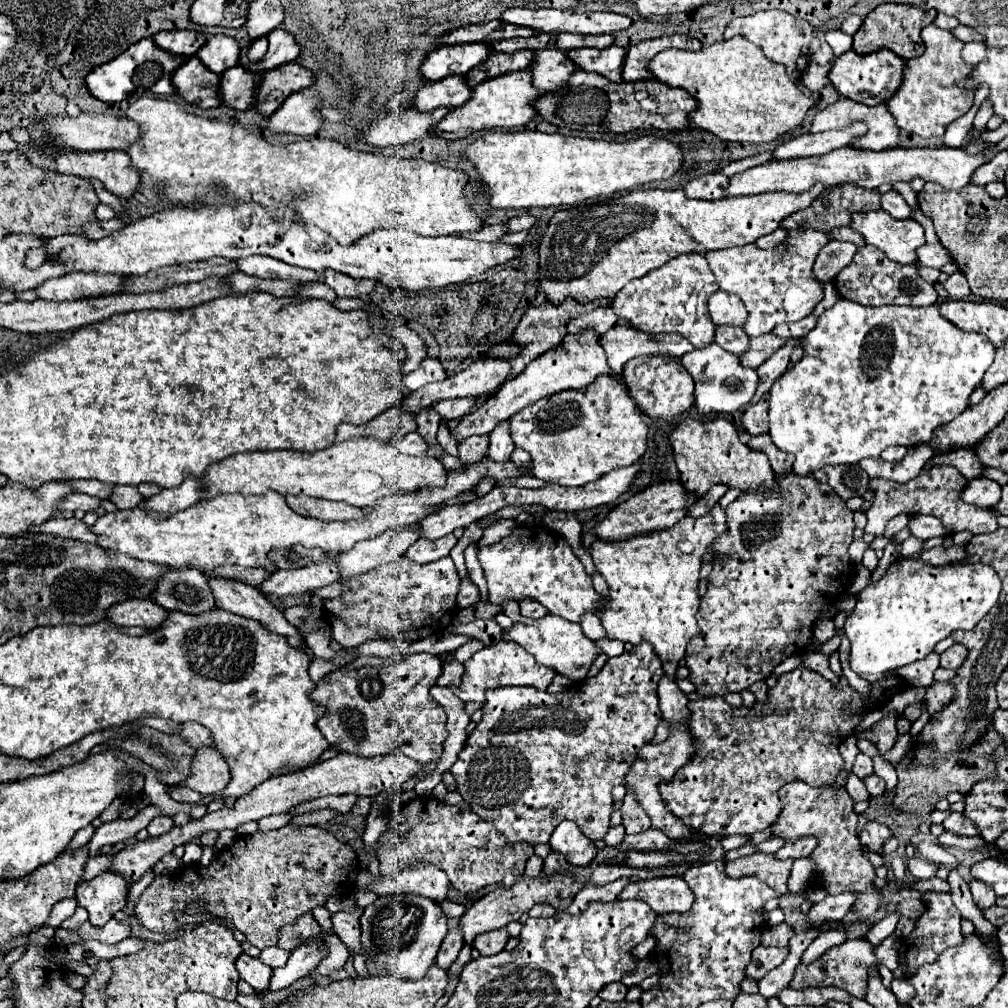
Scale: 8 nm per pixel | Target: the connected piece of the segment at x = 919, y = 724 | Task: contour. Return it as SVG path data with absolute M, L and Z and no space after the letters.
M922 706L922 712L920 717L918 718L917 721L913 723L913 725L910 728L910 735L912 736L912 742L914 742L914 738L918 735L920 730L925 726L925 724L928 722L930 719L930 715L927 711L927 706Z

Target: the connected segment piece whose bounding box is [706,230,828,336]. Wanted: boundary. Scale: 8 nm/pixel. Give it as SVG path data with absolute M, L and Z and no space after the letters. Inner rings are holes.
M804 230L804 232L788 232L786 242L776 248L762 250L756 244L734 246L726 250L712 250L706 254L708 264L718 280L720 290L734 292L742 298L748 310L748 320L744 330L748 336L758 336L770 332L776 324L796 322L812 314L814 306L822 300L822 284L812 276L812 264L816 252L828 242L824 232ZM750 314L752 322L750 322Z

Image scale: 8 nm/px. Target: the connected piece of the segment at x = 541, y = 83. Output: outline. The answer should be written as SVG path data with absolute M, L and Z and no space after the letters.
M540 50L532 64L534 84L542 92L554 92L568 84L578 66L562 50Z

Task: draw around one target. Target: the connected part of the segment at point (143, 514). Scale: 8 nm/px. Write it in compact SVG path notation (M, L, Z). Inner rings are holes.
M480 460L476 464L466 466L462 472L450 472L448 474L448 484L444 488L428 488L428 492L410 492L410 494L400 494L400 496L386 496L384 500L380 500L380 504L376 508L368 508L368 516L364 516L364 520L346 520L346 522L320 522L316 518L304 518L300 514L296 514L284 500L282 494L276 494L274 490L262 494L262 496L250 496L250 494L220 494L214 496L210 500L200 500L198 504L180 510L176 514L164 514L164 512L154 512L154 510L142 510L142 508L134 508L134 510L116 510L110 512L102 518L96 520L96 524L92 526L94 534L98 536L98 544L106 550L118 550L124 554L130 554L134 558L140 560L150 560L150 562L158 562L158 564L168 564L172 568L200 568L200 570L208 570L214 566L222 566L222 564L240 564L246 568L262 568L266 572L276 572L278 566L272 564L272 560L268 560L268 552L274 548L290 548L294 545L302 545L306 548L322 548L325 552L338 553L346 552L360 540L368 540L374 536L380 536L382 532L390 530L390 528L402 528L408 524L414 524L416 520L420 520L420 516L428 516L428 512L424 512L424 504L440 504L440 500L452 500L452 496L458 496L460 492L466 492L468 488L476 488L476 484L480 482L482 476L490 474L494 480L502 480L502 478L512 478L512 476L522 476L528 474L524 470L518 470L516 464L508 462L508 464L496 464L492 460Z

